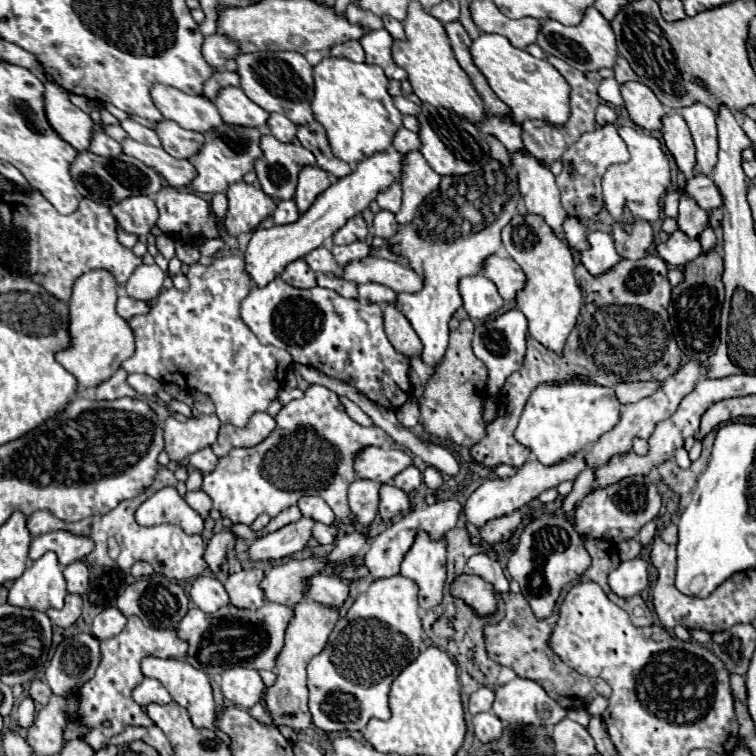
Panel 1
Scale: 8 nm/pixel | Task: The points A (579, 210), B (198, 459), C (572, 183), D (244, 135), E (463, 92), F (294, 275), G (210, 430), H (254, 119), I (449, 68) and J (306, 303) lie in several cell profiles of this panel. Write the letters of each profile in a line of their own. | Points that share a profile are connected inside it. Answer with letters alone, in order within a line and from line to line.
A C
B
D
E I
F
G
H
J

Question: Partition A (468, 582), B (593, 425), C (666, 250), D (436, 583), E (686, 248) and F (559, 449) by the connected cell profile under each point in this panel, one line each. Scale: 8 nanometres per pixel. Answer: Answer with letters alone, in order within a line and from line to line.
A
B F
C E
D

